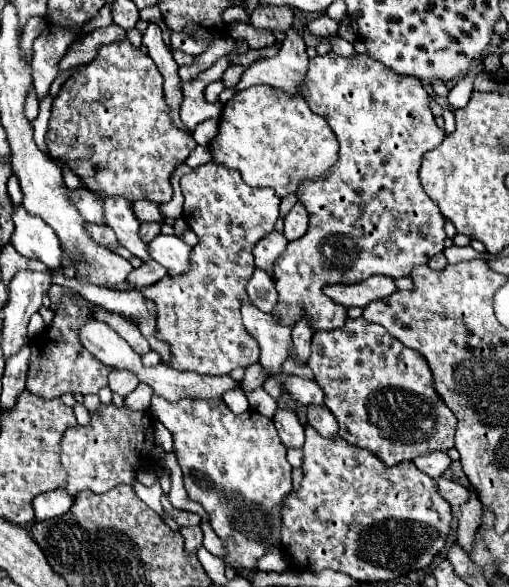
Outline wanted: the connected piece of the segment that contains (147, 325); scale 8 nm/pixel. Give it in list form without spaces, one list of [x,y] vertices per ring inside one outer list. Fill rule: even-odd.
[[[53,268],[51,272],[51,284],[59,284],[65,288],[73,288],[77,290],[85,300],[99,304],[111,312],[119,312],[119,314],[127,314],[137,318],[137,328],[141,330],[141,334],[149,340],[151,350],[159,352],[163,362],[169,364],[171,352],[167,350],[165,342],[159,342],[155,338],[155,316],[149,314],[149,310],[155,308],[155,304],[149,300],[145,300],[139,292],[131,290],[131,292],[119,292],[119,290],[107,290],[105,286],[97,286],[91,282],[81,282],[81,280],[69,280],[63,276],[61,268]]]

